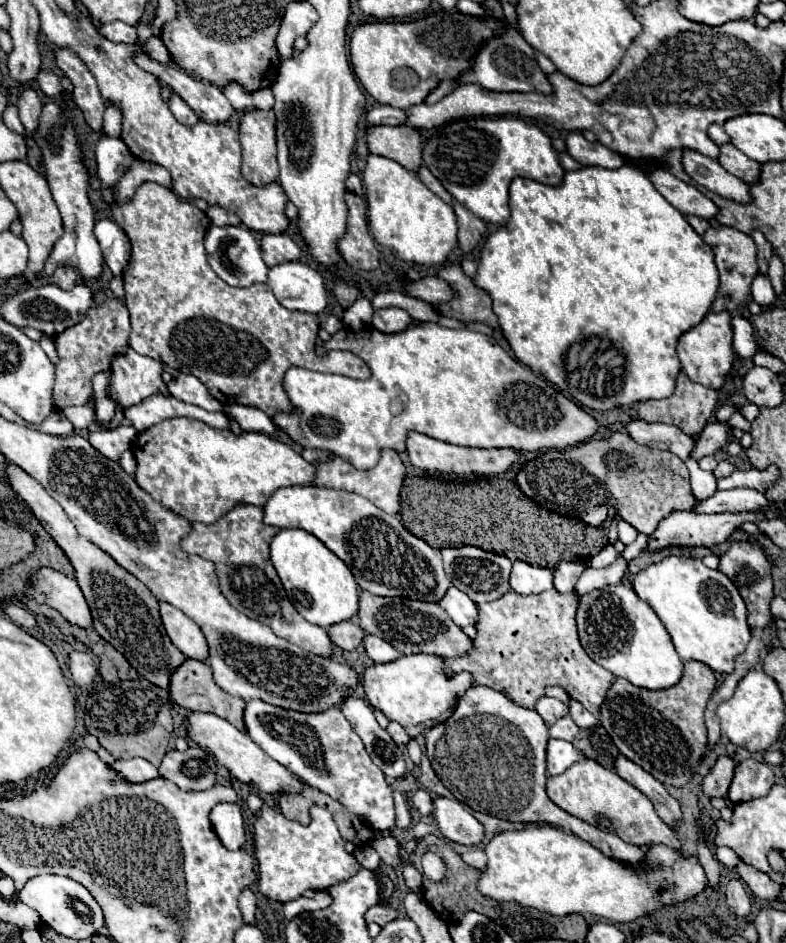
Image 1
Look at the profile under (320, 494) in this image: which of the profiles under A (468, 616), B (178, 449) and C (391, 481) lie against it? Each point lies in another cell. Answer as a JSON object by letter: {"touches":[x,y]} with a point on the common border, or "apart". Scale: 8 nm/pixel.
{"A":{"touches":[444,594]},"B":{"touches":[285,487]},"C":{"touches":[358,495]}}

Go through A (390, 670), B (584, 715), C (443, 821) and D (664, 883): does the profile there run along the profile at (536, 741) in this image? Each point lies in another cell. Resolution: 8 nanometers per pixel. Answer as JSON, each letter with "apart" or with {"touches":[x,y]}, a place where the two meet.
{"A":{"touches":[461,697]},"B":"apart","C":{"touches":[462,803]},"D":{"touches":[590,843]}}

